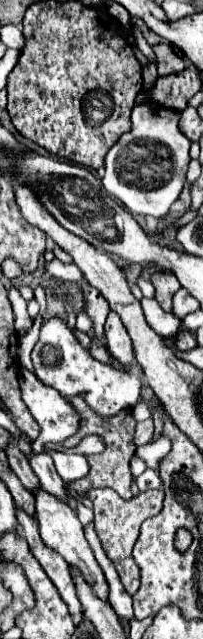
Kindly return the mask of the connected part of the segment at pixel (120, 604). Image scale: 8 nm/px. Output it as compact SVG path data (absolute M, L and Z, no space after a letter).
M88 524L88 526L84 528L84 534L86 534L86 540L88 540L90 548L94 550L94 556L96 556L96 560L98 560L98 564L100 564L104 576L106 576L106 582L108 582L108 586L110 586L110 596L108 596L108 600L110 600L112 608L116 610L116 614L118 614L120 618L124 618L124 620L130 622L130 620L134 618L134 612L132 612L132 596L130 596L130 594L124 590L124 586L120 584L118 574L116 574L112 562L108 560L108 556L104 554L104 550L102 550L102 546L100 546L100 540L98 540L98 536L96 536L96 532L94 532L94 526Z

